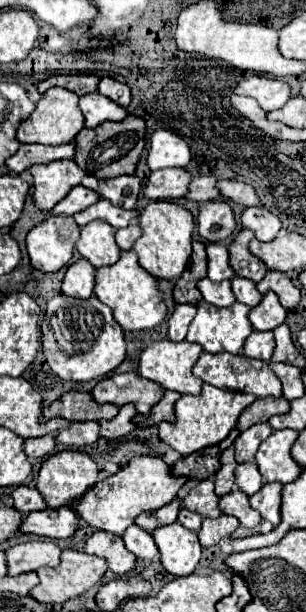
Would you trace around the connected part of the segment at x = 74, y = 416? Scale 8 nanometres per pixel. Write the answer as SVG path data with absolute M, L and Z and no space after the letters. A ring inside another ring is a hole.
M67 392L43 410L43 418L51 420L59 416L65 420L111 420L117 410L119 408L111 404L97 404L85 392Z

